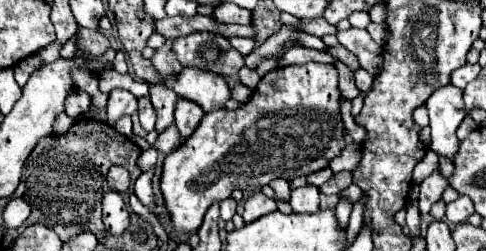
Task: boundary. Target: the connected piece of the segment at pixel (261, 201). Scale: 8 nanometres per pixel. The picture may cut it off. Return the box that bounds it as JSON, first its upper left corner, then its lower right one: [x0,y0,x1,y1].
[242,192,276,224]

